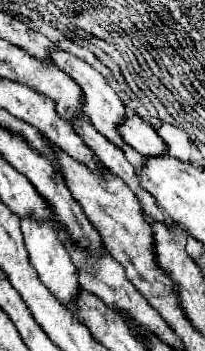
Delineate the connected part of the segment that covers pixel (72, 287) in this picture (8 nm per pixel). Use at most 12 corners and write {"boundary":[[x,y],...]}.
{"boundary":[[22,220],[38,278],[76,316],[80,284],[48,226]]}

